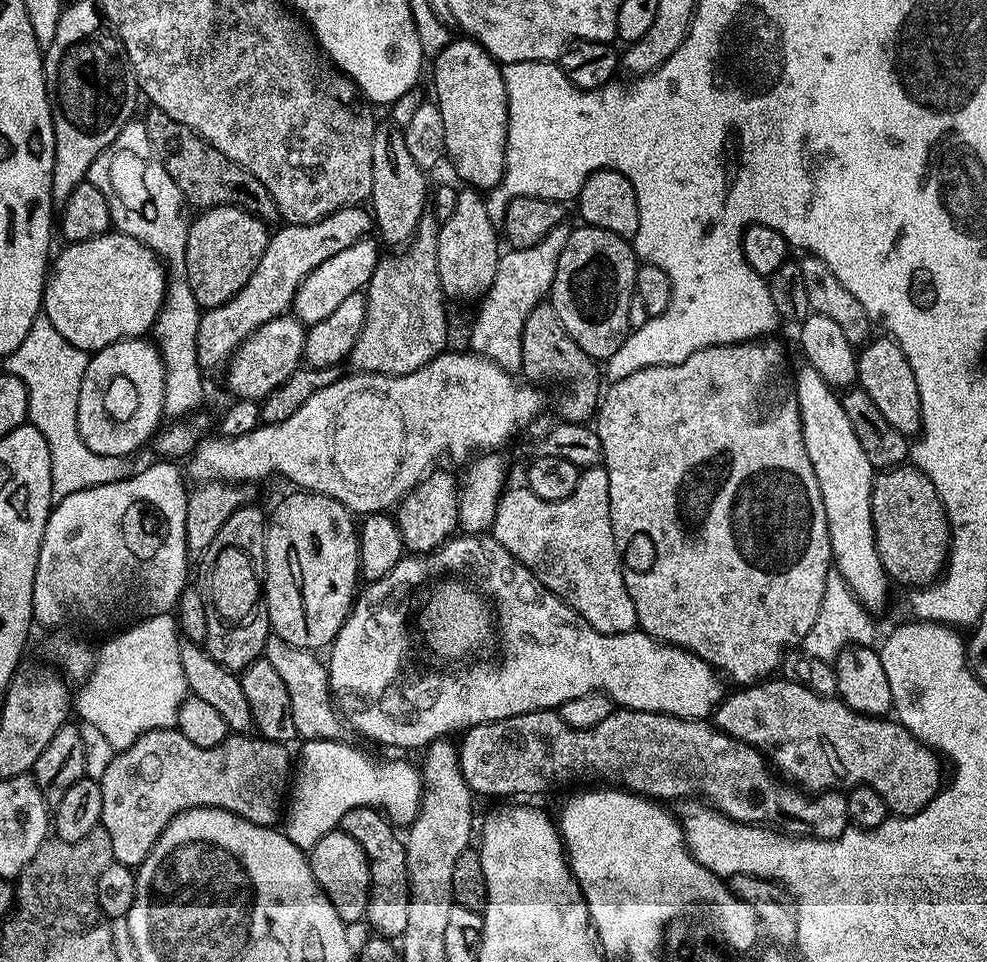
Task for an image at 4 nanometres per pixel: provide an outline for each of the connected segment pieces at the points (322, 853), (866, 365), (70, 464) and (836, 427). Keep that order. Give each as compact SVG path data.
M333 830L326 833L307 853L308 865L318 882L318 886L330 898L330 906L338 910L345 926L353 926L368 915L368 899L372 893L370 866L362 846L350 838L350 834Z
M887 334L878 336L869 339L859 349L856 357L856 379L859 387L870 394L874 406L878 406L878 410L882 410L882 415L890 421L890 426L894 426L894 430L906 437L915 437L922 422L922 402L918 394L918 382L914 382L914 370L910 370L906 354L896 345L893 337Z
M43 314L36 317L30 330L26 330L22 346L6 357L6 371L26 382L27 423L38 429L42 438L46 438L46 446L50 450L50 490L53 501L78 494L78 490L86 490L90 486L127 480L134 471L128 456L99 456L90 450L90 446L86 446L82 438L78 426L78 398L89 359L89 353L66 342L66 338L54 330L54 322L50 322L50 318Z
M801 366L794 372L794 387L806 454L814 466L818 478L818 490L822 490L822 506L826 506L826 522L832 543L835 571L840 572L849 590L873 614L879 614L888 600L890 581L882 566L874 538L872 521L872 481L874 469L866 458L862 445L850 427L850 418L840 404L840 396L818 374L818 370Z

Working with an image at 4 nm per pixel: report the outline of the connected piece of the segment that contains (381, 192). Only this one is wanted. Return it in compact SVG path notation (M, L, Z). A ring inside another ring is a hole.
M380 122L374 134L374 154L372 155L372 195L370 211L375 231L380 231L379 239L389 244L389 249L400 250L416 233L418 222L426 210L426 199L430 194L430 183L425 169L414 162L410 150L406 147L404 133L391 123Z

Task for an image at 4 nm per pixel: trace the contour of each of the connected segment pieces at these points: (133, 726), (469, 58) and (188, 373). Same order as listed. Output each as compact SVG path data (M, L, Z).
M163 612L157 616L146 616L135 621L133 628L117 634L95 653L92 672L79 685L80 693L74 696L74 712L83 723L95 726L110 742L114 750L130 747L137 738L150 730L175 728L178 710L184 697L189 695L188 683L182 674L180 646L182 633L175 615Z
M471 38L449 39L439 54L431 61L432 84L436 87L434 102L442 110L442 122L446 129L447 159L452 159L458 175L465 185L477 190L491 190L504 178L504 159L508 149L508 95L504 85L501 65L493 60L480 43Z
M133 118L126 126L94 158L94 166L90 166L87 183L98 186L102 190L102 198L106 198L106 206L110 206L110 218L112 228L117 232L125 232L130 238L142 242L151 252L156 253L161 261L166 262L166 275L168 278L168 288L164 292L164 304L160 308L160 314L156 318L154 325L155 343L160 350L160 360L164 363L164 410L163 415L176 416L172 418L184 418L187 412L198 407L204 400L204 376L200 363L198 362L198 322L202 315L202 309L190 291L190 282L186 278L186 238L188 237L188 224L180 217L180 204L182 197L178 186L174 186L174 178L166 174L166 166L156 157L156 152L152 149L150 134L146 134L146 126L143 119Z

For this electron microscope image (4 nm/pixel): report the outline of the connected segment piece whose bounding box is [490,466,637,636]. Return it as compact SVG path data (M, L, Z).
M603 466L585 468L581 471L580 481L570 494L561 500L543 500L529 488L508 488L496 507L496 517L490 534L518 562L522 562L562 602L566 602L591 628L610 634L631 632L637 627L634 602L624 585L622 553L616 549L614 530L610 522L610 482L608 472Z

